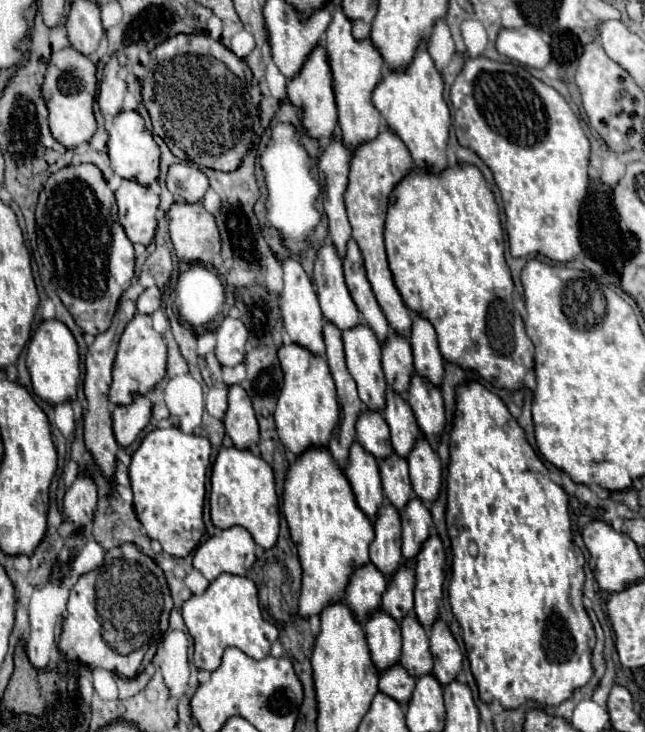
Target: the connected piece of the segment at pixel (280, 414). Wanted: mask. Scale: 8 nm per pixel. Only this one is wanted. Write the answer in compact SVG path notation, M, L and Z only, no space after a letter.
M294 343L284 345L278 351L278 357L284 371L284 385L278 397L274 419L276 419L276 429L282 445L294 457L300 457L308 449L328 447L332 431L340 419L340 407L336 401L334 379L330 377L330 369L326 361Z

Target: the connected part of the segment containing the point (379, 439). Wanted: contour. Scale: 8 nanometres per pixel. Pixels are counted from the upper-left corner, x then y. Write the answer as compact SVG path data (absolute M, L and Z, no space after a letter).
M364 411L356 421L358 431L358 443L374 455L376 459L386 459L392 455L392 443L390 443L390 431L382 417L382 413L370 413Z

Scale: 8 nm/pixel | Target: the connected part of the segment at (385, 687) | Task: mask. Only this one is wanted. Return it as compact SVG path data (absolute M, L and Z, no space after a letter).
M394 665L380 673L380 691L388 697L396 699L400 705L406 705L414 693L416 681L402 669L402 665Z

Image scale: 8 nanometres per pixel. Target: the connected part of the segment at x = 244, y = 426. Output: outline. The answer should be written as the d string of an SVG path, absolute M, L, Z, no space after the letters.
M240 385L228 387L228 411L226 411L224 427L232 443L240 449L246 449L250 447L250 443L258 443L260 439L252 401Z

